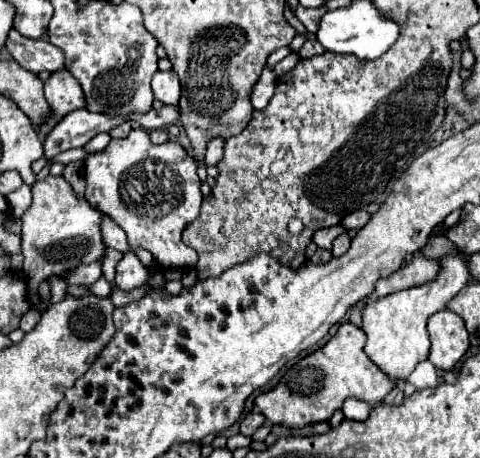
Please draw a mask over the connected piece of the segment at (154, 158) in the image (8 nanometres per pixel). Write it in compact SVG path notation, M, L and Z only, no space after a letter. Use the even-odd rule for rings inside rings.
M133 128L127 138L113 138L103 152L91 154L85 162L85 200L93 204L99 212L109 216L115 224L123 228L127 234L131 248L145 248L153 254L153 260L159 268L193 268L197 262L197 254L181 242L181 232L187 224L191 224L199 216L201 208L201 190L199 190L199 176L195 160L181 148L179 142L165 142L153 144L149 134L143 128Z

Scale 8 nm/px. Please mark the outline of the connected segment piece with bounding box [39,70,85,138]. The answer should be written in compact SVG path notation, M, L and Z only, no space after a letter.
M67 70L53 72L51 78L45 82L45 100L49 102L49 108L53 110L53 118L49 118L45 126L41 126L39 130L41 138L45 138L65 114L85 106L81 86Z

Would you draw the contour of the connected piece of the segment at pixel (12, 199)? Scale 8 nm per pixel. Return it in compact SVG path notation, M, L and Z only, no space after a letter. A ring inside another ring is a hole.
M23 184L23 186L17 188L15 192L7 194L5 198L7 198L7 204L9 204L9 208L11 208L11 214L13 214L15 218L21 218L21 214L23 214L23 212L29 208L29 204L31 204L31 186Z

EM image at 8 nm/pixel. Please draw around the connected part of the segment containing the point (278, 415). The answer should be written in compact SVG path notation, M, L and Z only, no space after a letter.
M351 322L341 324L337 334L323 348L291 366L275 388L259 394L255 406L271 424L303 428L315 422L327 422L347 398L359 398L371 406L379 404L395 388L395 382L381 374L381 370L365 356L363 346L365 334Z

